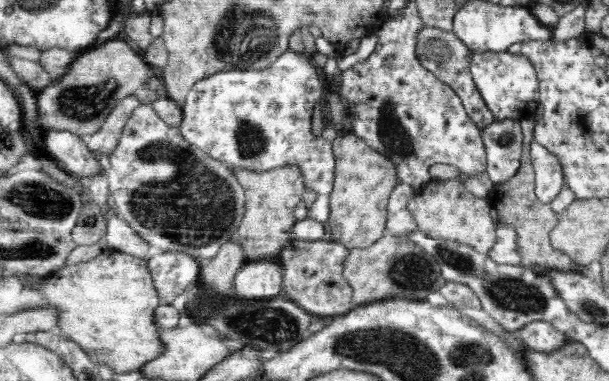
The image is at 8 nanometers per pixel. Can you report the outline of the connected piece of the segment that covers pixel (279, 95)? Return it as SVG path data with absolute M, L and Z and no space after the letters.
M286 50L284 54L278 56L276 62L270 68L264 70L244 69L244 70L227 70L218 71L208 78L198 81L191 92L188 94L185 104L183 106L183 120L181 124L181 133L183 137L191 144L192 148L198 148L210 155L214 159L224 162L229 168L238 168L244 170L251 170L251 172L266 172L274 170L274 168L282 168L282 166L292 166L296 164L302 171L302 178L304 178L304 188L309 188L312 192L316 192L316 200L312 207L307 210L308 217L317 220L318 222L326 222L328 214L330 214L330 194L334 190L334 170L335 160L333 151L333 142L324 140L316 134L312 134L312 118L315 104L320 99L322 90L322 82L320 82L320 74L318 74L318 67L307 54L297 53Z

